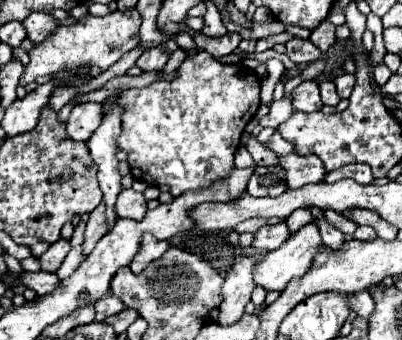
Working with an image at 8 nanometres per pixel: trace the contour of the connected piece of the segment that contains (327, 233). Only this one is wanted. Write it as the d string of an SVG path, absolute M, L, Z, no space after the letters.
M312 208L310 212L312 212L314 222L318 224L318 230L322 232L322 242L324 242L328 248L338 250L338 248L342 246L342 242L344 242L344 234L342 234L340 230L336 230L330 222L326 222L326 218L324 218L324 210L320 210L320 208Z

